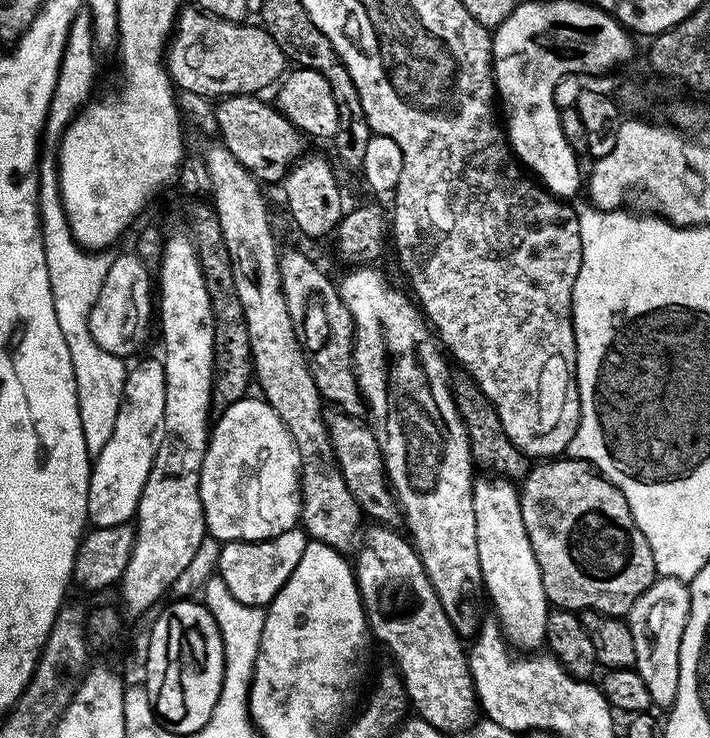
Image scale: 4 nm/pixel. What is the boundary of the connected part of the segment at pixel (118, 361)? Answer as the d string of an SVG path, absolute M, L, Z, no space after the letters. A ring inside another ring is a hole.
M41 155L40 189L38 202L40 207L40 233L46 250L46 274L50 274L50 294L54 298L54 315L58 317L58 327L62 329L62 338L70 346L70 362L74 362L74 378L78 390L78 414L82 418L82 438L86 438L86 450L89 457L95 458L110 436L114 433L120 403L123 400L124 383L129 369L121 357L102 350L94 342L90 332L90 312L94 302L98 302L98 293L102 291L102 282L110 274L114 259L108 250L89 250L83 248L74 238L64 213L64 203L60 197L60 173L55 155Z

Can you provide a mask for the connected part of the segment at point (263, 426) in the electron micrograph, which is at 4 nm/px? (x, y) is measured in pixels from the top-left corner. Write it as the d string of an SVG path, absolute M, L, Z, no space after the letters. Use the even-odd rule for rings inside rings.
M252 399L234 402L215 417L208 437L206 458L202 462L200 497L204 526L207 535L219 542L270 540L301 523L300 455L296 444L276 411L264 399Z

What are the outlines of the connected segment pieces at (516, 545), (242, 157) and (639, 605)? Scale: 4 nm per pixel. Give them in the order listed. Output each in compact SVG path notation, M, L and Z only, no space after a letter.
M488 474L485 480L477 479L472 486L472 501L474 502L474 526L478 538L478 562L484 579L483 591L492 599L496 607L494 613L503 635L517 649L536 650L545 643L546 618L550 611L546 586L542 586L542 574L538 570L538 558L534 558L534 546L530 546L530 538L526 526L522 522L520 509L520 492L511 479L501 478L496 474Z
M256 94L223 97L214 108L214 126L220 130L219 139L224 147L242 162L242 166L246 166L246 170L250 170L261 185L279 185L292 171L292 165L305 155L306 137L280 113L279 107L259 99L262 98Z
M660 576L636 599L628 611L630 634L634 634L634 669L641 676L656 708L671 709L678 694L678 654L690 614L689 585L682 580Z

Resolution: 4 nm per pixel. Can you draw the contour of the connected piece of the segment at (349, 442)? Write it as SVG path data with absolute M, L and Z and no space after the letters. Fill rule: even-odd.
M341 410L334 412L326 420L328 436L332 439L336 465L340 467L350 494L354 494L354 498L360 503L360 511L365 517L373 516L376 519L373 521L384 526L395 525L395 520L399 521L402 513L396 502L396 495L392 492L392 485L388 483L388 476L384 473L384 453L380 451L375 431L367 423L364 425L363 419L348 416Z

